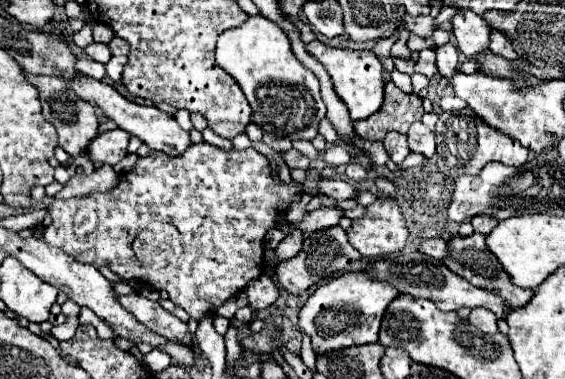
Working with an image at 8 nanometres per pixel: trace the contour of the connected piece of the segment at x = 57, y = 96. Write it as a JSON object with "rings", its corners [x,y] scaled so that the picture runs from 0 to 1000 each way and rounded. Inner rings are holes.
{"rings":[[[44,193],[44,208],[48,219],[55,219],[65,240],[69,240],[69,266],[73,266],[73,298],[80,309],[80,319],[87,319],[97,340],[101,340],[101,356],[104,356],[104,383],[129,414],[140,414],[140,409],[150,409],[150,388],[154,377],[175,356],[172,351],[172,335],[175,335],[175,319],[172,319],[172,303],[168,303],[168,282],[147,261],[140,261],[133,251],[133,240],[104,203],[80,203],[80,198],[55,198],[55,193]]]}

